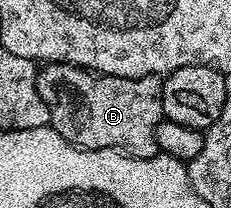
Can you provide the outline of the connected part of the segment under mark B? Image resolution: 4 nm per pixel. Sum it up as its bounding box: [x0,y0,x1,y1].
[38,63,163,160]

